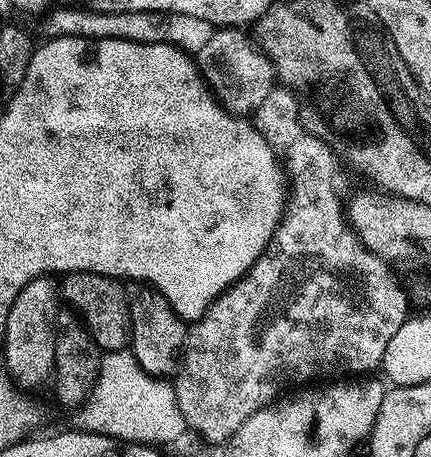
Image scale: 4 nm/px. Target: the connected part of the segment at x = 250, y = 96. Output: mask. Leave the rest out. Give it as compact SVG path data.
M221 27L207 39L206 45L195 54L195 64L214 97L224 109L238 115L252 114L267 99L275 87L273 64L252 40L244 37L237 27Z

